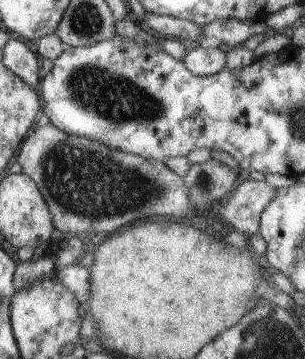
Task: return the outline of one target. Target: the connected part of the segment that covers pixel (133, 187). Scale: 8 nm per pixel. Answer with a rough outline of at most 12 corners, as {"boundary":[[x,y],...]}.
{"boundary":[[50,122],[16,161],[56,235],[193,216],[164,162]]}

